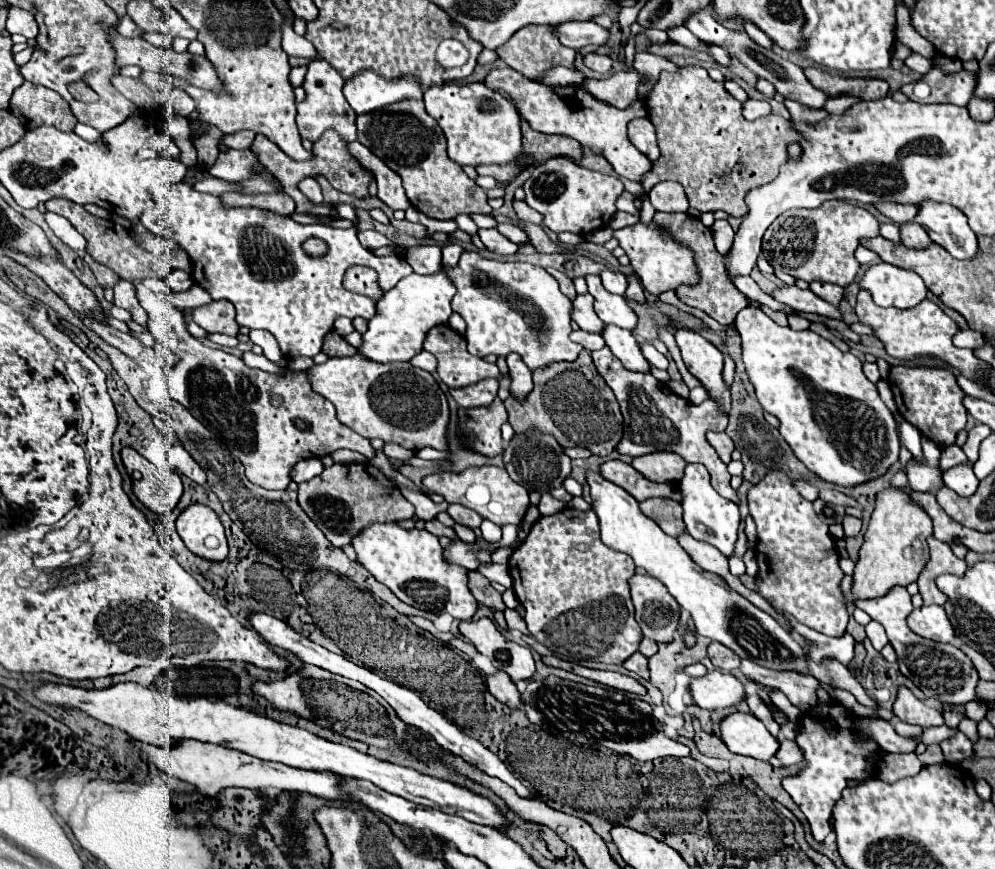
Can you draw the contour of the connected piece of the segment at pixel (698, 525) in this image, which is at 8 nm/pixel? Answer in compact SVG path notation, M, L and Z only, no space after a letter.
M687 464L685 476L679 482L679 490L683 494L683 520L685 520L687 532L697 540L713 544L725 556L733 556L735 542L737 542L739 508L733 502L729 502L727 498L721 498L713 490L713 486L709 482L709 472L701 464Z

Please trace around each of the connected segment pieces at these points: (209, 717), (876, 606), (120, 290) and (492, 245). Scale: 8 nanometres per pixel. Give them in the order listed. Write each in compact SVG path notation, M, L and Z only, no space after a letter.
M123 682L117 686L109 686L105 690L83 690L73 686L59 686L59 684L43 684L37 688L37 696L43 702L53 702L57 706L77 706L79 710L85 710L85 714L91 714L93 718L125 730L131 738L161 746L161 748L175 748L181 740L199 740L209 744L219 744L225 748L239 750L243 754L261 758L261 760L273 760L281 762L293 768L305 768L305 770L329 770L333 774L369 780L381 790L387 790L391 794L397 794L409 802L423 804L435 810L441 810L445 814L461 816L469 822L481 824L481 826L495 826L505 828L509 826L509 820L503 816L503 812L487 798L451 784L441 778L425 776L413 768L405 768L399 764L383 762L373 756L361 754L349 746L327 742L307 730L275 722L267 716L229 706L225 702L211 702L207 698L195 698L195 700L183 700L175 698L165 690L151 690L135 682Z
M895 586L885 598L861 600L855 606L867 612L873 620L877 620L885 628L889 644L897 654L897 664L901 674L907 676L925 694L925 698L935 698L943 704L965 704L965 701L973 701L977 698L979 674L971 658L965 652L961 652L957 646L937 644L933 640L917 636L907 626L907 616L913 612L913 606L911 606L911 596L905 588Z
M127 280L117 282L117 286L115 286L115 306L125 308L131 314L131 318L147 330L147 314L141 308L141 304L137 302L137 296L135 296L131 282L127 282Z
M479 230L479 238L481 238L481 242L485 244L485 248L487 250L491 250L491 252L497 252L497 254L503 254L503 256L509 256L509 254L515 254L517 250L519 250L519 246L517 244L513 244L513 242L509 242L499 230Z

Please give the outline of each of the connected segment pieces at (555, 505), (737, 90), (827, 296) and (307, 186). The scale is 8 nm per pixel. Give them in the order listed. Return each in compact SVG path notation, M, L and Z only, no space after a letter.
M548 492L541 495L541 499L538 504L538 509L541 515L553 515L555 512L563 510L563 508L565 508L565 504L563 504L563 502L559 502L559 500L555 500L555 498L553 498L553 496L551 496Z
M725 78L724 87L734 98L739 100L742 104L749 99L747 93L731 79Z
M811 282L809 284L809 290L815 292L819 298L827 300L829 304L835 304L839 306L841 298L843 298L843 288L837 286L837 284L823 284L823 282Z
M305 178L305 180L299 184L299 188L301 188L301 192L303 192L309 200L313 200L315 204L321 204L321 202L323 202L321 186L319 186L319 182L317 182L315 178Z

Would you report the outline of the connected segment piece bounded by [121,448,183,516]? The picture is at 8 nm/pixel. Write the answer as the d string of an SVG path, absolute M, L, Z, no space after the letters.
M129 448L121 452L121 458L133 480L133 494L147 510L165 516L177 508L183 486L175 470L161 470Z

